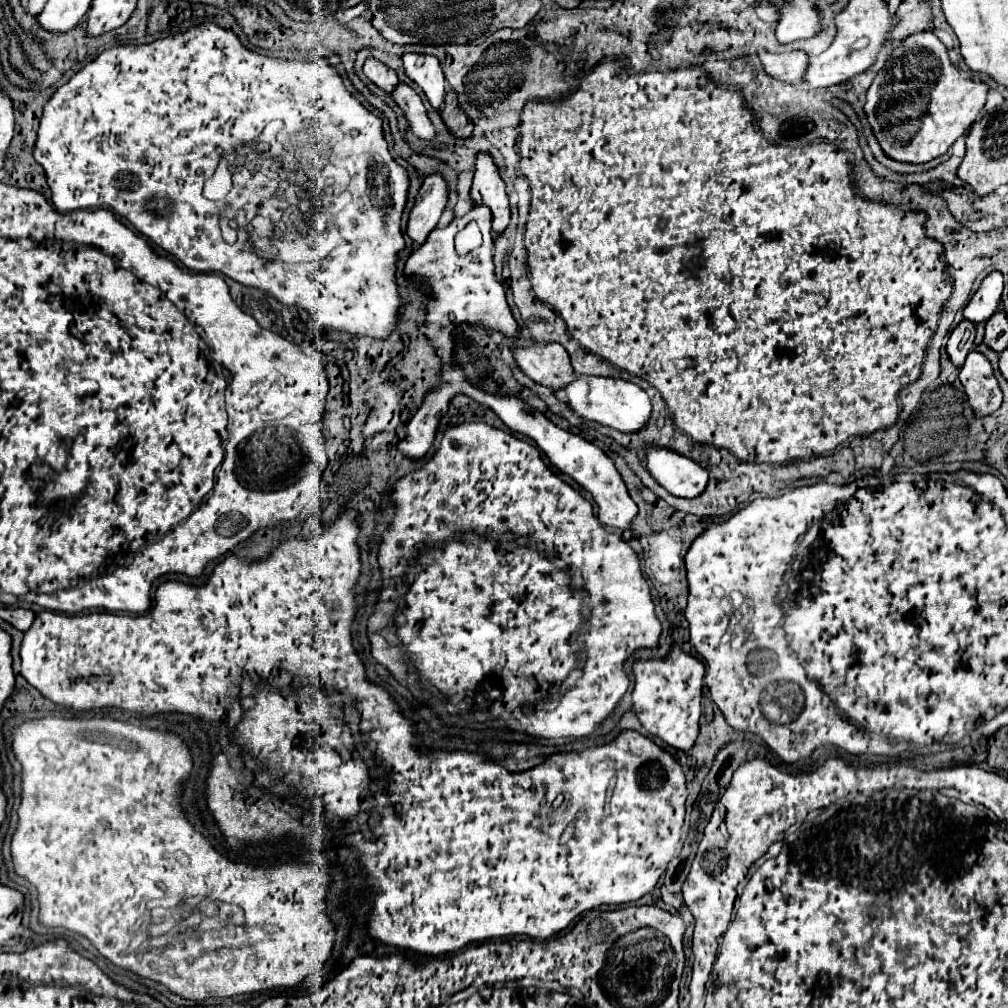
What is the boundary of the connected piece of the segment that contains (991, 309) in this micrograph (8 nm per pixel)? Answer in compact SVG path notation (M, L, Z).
M993 271L983 279L979 291L971 297L969 305L963 309L965 319L975 325L989 321L1001 303L1001 293L1003 293L1003 275L999 271Z

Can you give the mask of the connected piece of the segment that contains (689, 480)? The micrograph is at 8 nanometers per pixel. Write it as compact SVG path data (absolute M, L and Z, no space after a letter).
M647 447L645 455L649 473L671 495L695 499L697 495L701 495L701 491L705 491L709 483L709 473L705 473L699 463L659 447Z

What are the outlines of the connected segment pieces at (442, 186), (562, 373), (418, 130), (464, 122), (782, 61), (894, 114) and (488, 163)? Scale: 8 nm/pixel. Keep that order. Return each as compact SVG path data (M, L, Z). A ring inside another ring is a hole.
M439 173L427 175L423 179L423 185L417 195L417 203L413 205L409 213L409 223L407 223L407 235L419 247L425 243L429 231L437 227L437 221L447 205L447 183Z
M559 343L521 347L515 351L519 369L531 377L535 383L549 387L551 391L561 391L565 385L577 379L567 351Z
M401 83L397 87L397 91L393 93L393 99L403 109L413 135L423 139L423 141L433 141L435 139L435 129L433 129L433 125L431 125L431 121L425 113L425 107L423 107L419 95L409 85Z
M449 93L445 97L445 107L441 111L441 119L445 123L445 127L449 129L451 135L459 137L459 139L467 139L473 133L473 123L467 119L467 115L459 109L457 105L457 95Z
M763 47L757 51L763 71L769 77L779 79L791 85L803 85L803 71L807 65L807 55L803 51L787 51L787 53L767 53Z
M931 31L909 35L899 49L895 49L885 65L879 69L875 81L867 91L865 115L883 149L883 153L901 163L929 163L947 153L947 149L969 131L971 123L979 119L987 97L987 85L963 79L949 63L949 51Z
M489 153L477 155L477 171L471 187L473 205L485 203L493 215L493 233L501 235L509 225L509 197L505 193L505 183L499 169Z

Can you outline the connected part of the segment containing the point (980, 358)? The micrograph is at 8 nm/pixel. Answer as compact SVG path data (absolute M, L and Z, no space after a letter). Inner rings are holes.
M971 351L959 373L959 381L965 389L967 401L975 417L987 417L1001 407L1003 393L997 385L991 363L985 359L985 355Z

